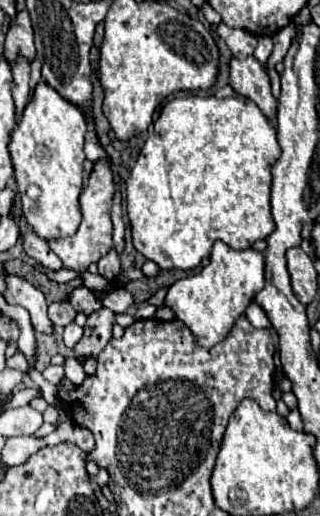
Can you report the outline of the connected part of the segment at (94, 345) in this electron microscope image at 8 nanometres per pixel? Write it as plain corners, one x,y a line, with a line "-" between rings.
104,306
100,310
94,310
84,324
84,336
82,336
80,344
74,348
74,356
82,364
88,356
98,356
98,352
112,338
112,326
114,326
112,310
108,310

